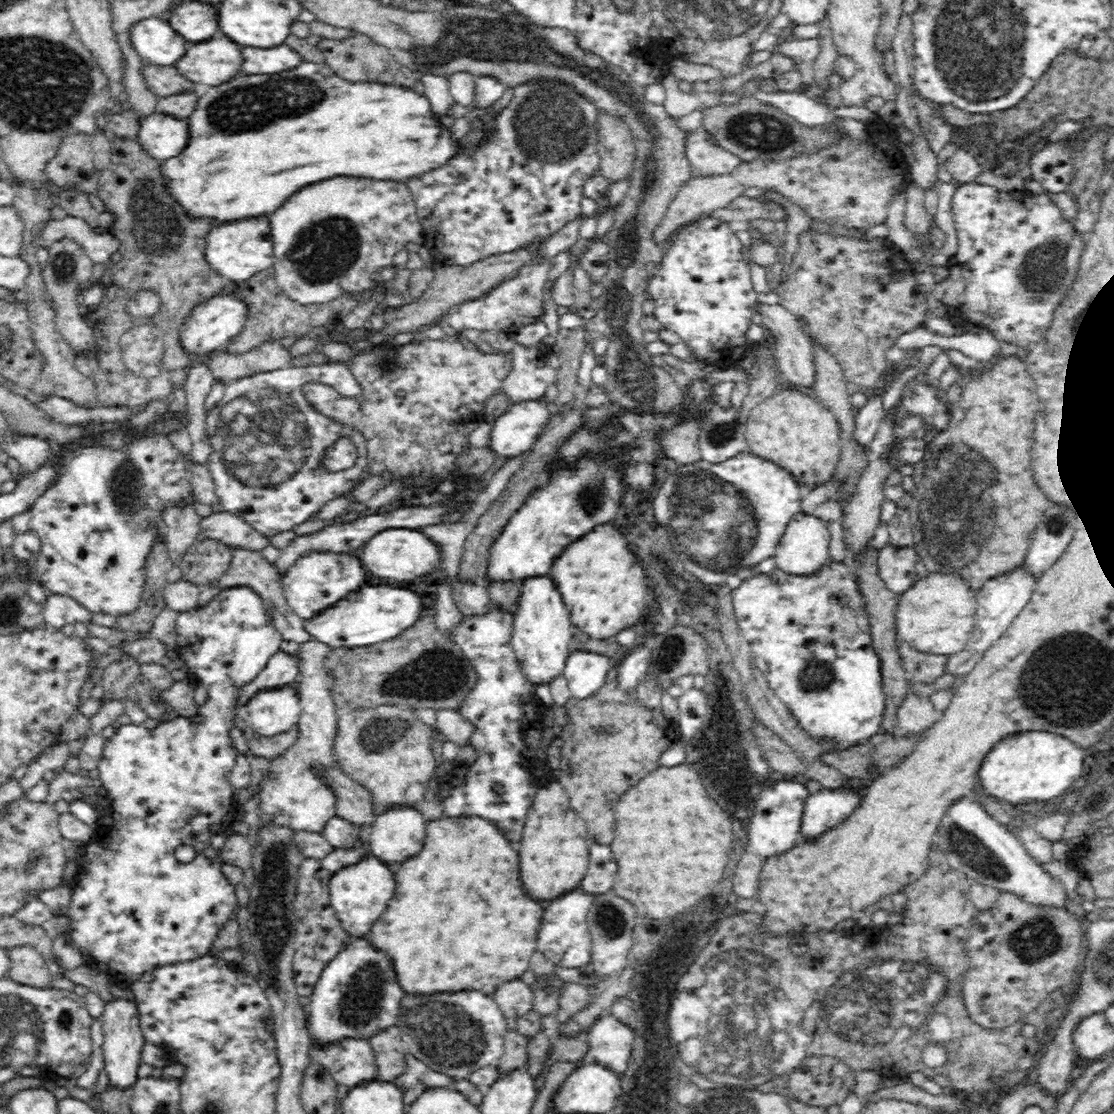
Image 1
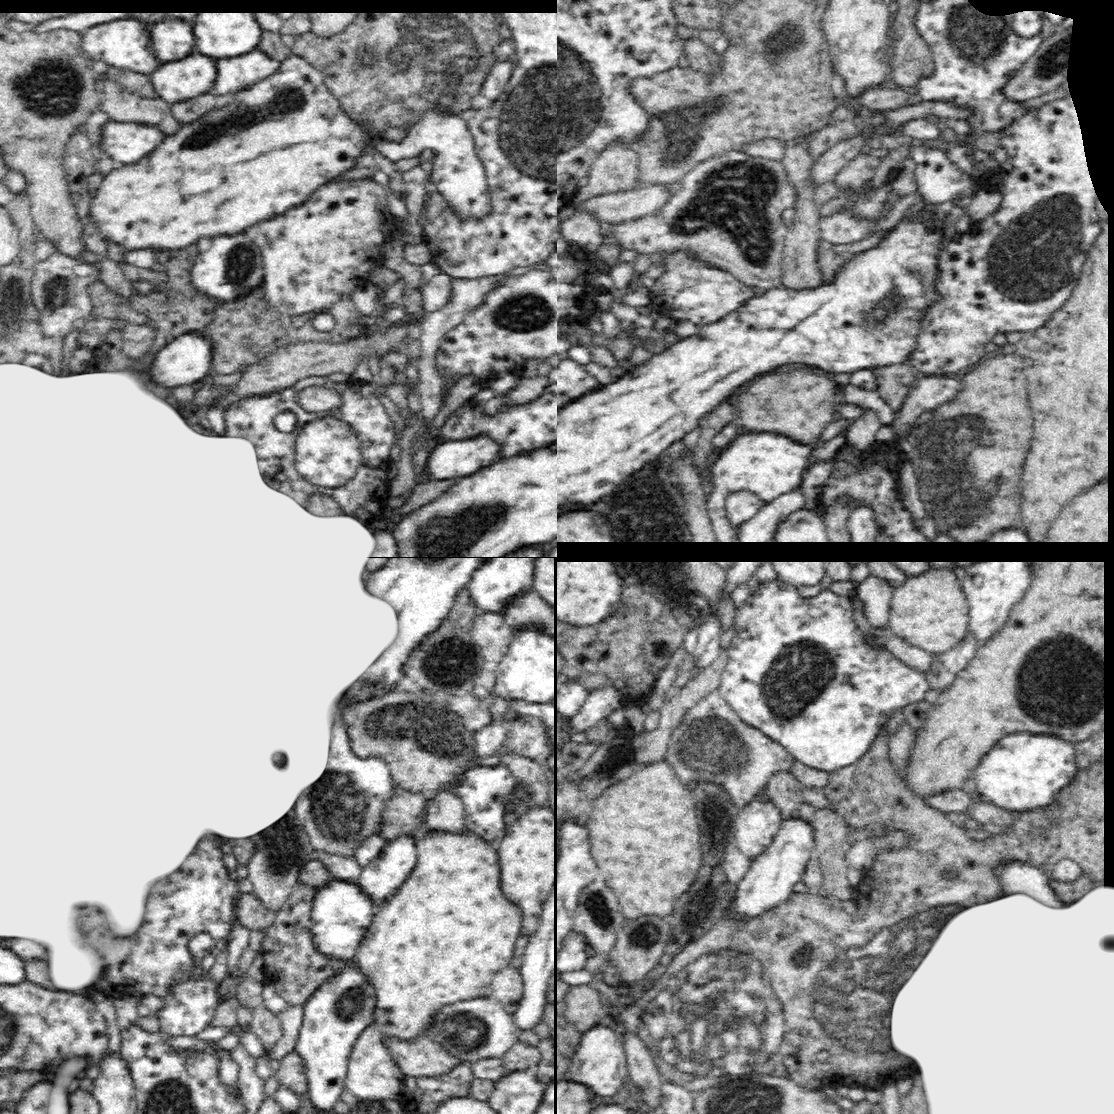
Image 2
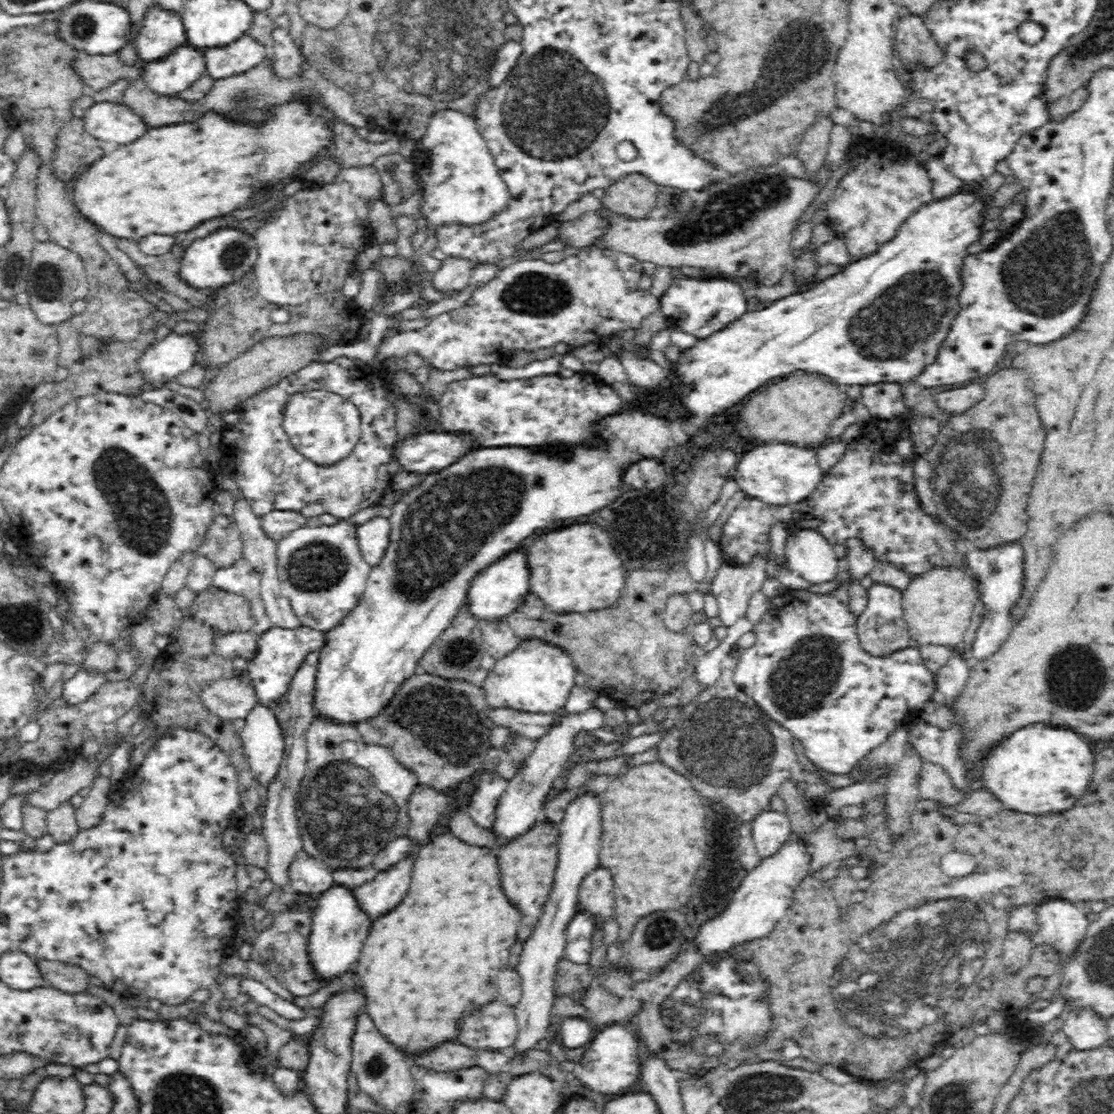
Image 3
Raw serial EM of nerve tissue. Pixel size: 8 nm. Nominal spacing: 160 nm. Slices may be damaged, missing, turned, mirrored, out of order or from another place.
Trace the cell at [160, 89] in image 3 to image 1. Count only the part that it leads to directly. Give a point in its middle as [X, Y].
[212, 62]

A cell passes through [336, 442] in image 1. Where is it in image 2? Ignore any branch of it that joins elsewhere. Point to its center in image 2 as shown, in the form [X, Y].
[328, 452]

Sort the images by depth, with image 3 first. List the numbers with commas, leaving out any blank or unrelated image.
3, 2, 1

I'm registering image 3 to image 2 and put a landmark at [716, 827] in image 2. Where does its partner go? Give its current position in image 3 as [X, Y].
[727, 823]

